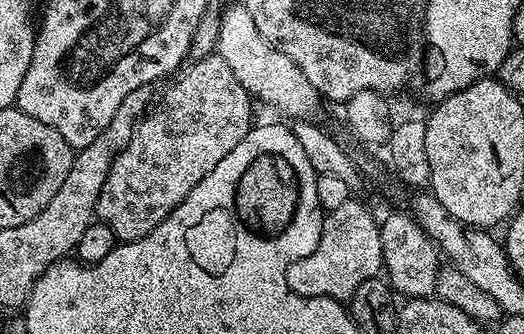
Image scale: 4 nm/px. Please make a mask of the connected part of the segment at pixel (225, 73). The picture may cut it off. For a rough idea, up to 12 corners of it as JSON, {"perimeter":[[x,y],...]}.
{"perimeter":[[218,52],[112,161],[96,218],[146,236],[254,125]]}

